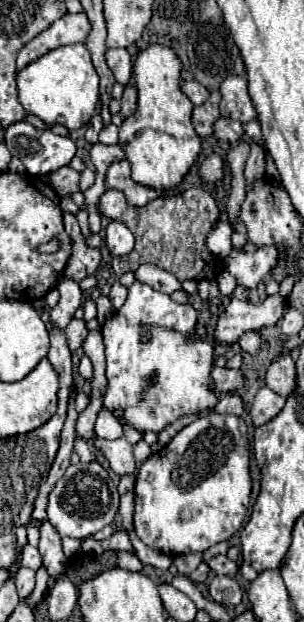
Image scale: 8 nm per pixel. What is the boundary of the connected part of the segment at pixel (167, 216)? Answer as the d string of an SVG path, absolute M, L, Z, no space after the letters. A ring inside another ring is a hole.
M189 188L185 194L173 198L157 198L143 208L129 206L119 190L107 190L107 194L99 198L99 214L107 216L109 220L123 222L135 234L137 244L133 252L125 257L114 258L111 262L111 269L117 278L125 272L135 272L141 264L155 264L165 268L173 272L179 282L215 278L221 270L221 262L213 260L205 246L205 238L219 220L221 210L213 196L203 188ZM209 268L211 276L207 276Z

